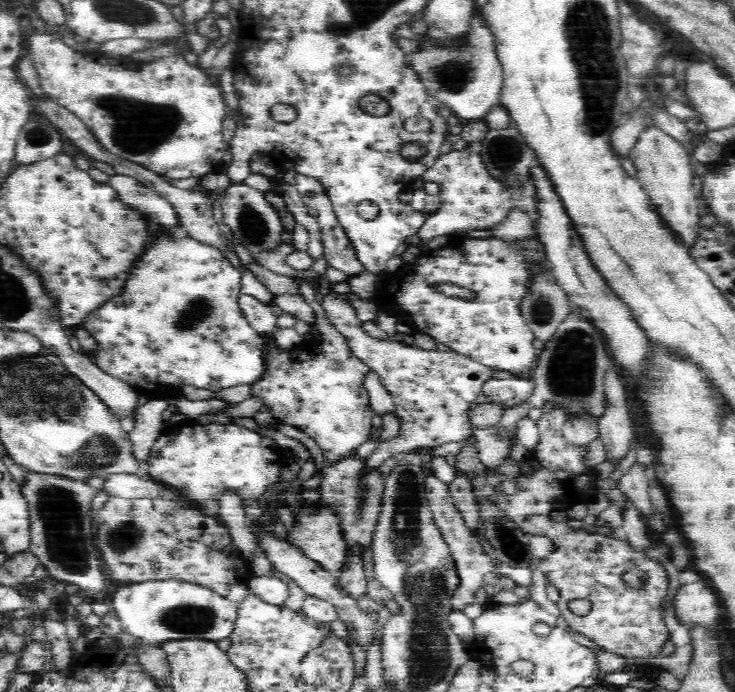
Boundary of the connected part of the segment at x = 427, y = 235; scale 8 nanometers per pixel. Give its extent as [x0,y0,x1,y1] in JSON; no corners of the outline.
[417,148,514,252]

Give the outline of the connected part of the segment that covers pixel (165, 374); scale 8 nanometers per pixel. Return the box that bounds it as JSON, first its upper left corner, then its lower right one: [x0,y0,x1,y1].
[83,236,264,398]

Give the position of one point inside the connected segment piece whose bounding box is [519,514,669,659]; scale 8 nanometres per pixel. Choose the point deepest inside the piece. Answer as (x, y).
(583, 563)

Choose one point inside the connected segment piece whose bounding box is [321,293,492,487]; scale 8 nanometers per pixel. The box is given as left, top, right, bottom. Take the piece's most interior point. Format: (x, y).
(433, 390)

